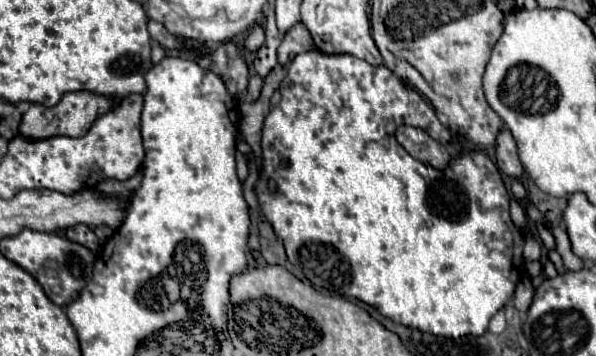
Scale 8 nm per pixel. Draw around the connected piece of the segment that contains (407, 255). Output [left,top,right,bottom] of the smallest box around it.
[255,50,525,338]

